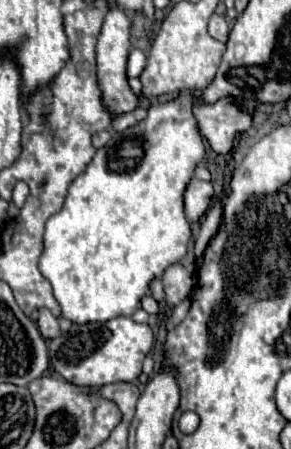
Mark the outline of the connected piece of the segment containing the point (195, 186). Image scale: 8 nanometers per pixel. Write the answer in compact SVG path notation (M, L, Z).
M198 178L190 180L186 194L184 194L186 216L188 216L190 222L198 222L206 214L212 196L214 196L214 190L212 190L210 182L202 182Z

